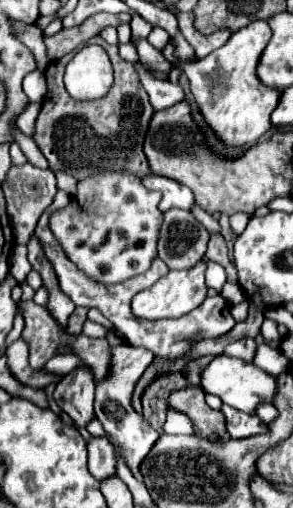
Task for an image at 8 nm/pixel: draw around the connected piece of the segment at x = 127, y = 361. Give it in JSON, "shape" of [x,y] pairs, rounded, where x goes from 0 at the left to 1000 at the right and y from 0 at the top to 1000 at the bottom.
{"shape":[[[403,679],[403,683],[375,683],[382,695],[382,719],[375,719],[375,742],[341,750],[328,758],[328,785],[321,785],[321,813],[334,821],[334,829],[355,837],[355,848],[375,852],[375,868],[396,868],[416,880],[416,892],[430,900],[430,911],[444,919],[444,927],[457,931],[464,943],[485,947],[485,935],[471,927],[478,907],[505,896],[505,888],[519,884],[526,868],[546,860],[485,817],[471,817],[451,797],[444,797],[444,778],[457,770],[464,750],[485,742],[485,734],[498,730],[498,722],[519,715],[526,695],[512,695],[505,687],[471,687],[471,683],[444,683],[444,679]]]}

